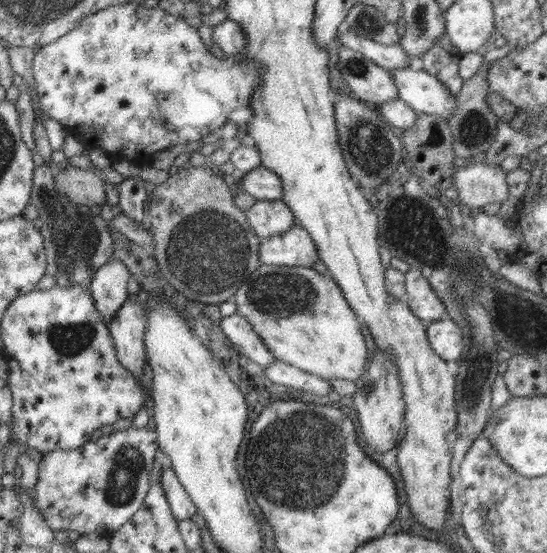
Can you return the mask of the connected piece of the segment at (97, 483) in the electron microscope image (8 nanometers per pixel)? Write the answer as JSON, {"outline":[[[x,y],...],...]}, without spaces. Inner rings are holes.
{"outline":[[[130,428],[120,431],[102,431],[88,443],[68,450],[55,449],[43,455],[38,468],[38,481],[35,485],[35,498],[31,498],[52,531],[74,531],[79,534],[116,531],[130,521],[130,518],[142,507],[150,485],[150,474],[154,466],[154,455],[159,445],[157,434],[152,429]]]}

